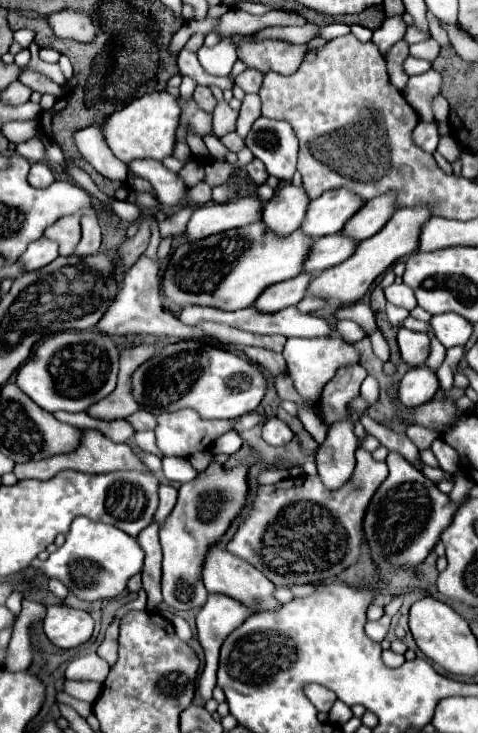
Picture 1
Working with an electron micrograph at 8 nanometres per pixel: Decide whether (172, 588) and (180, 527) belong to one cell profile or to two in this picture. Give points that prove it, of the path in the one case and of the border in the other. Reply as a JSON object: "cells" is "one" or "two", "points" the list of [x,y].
{"cells":"one","points":[[175,558]]}

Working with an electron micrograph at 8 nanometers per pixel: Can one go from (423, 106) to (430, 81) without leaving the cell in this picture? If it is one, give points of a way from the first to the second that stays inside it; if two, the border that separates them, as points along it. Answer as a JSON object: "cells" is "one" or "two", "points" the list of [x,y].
{"cells":"one","points":[[423,92]]}

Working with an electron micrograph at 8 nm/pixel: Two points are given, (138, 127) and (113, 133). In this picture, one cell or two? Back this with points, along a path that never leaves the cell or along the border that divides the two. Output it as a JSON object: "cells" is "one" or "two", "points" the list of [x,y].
{"cells":"one","points":[[125,129]]}

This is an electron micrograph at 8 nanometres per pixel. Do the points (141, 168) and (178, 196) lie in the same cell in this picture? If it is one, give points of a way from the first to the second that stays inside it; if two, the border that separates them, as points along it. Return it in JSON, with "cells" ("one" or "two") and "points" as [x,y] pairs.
{"cells":"one","points":[[154,181]]}

